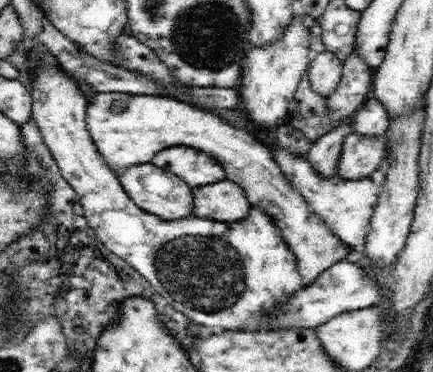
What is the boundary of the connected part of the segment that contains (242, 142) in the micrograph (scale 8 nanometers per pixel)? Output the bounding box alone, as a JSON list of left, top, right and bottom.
[86,92,350,286]

